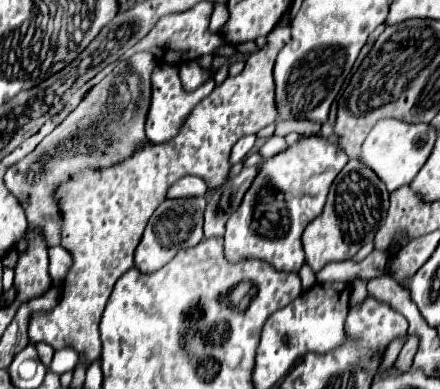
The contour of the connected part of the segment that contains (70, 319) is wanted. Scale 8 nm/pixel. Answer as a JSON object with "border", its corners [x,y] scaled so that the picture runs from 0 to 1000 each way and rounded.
{"border":[[[630,67],[611,93],[607,113],[584,129],[575,144],[566,144],[557,180],[539,201],[516,201],[507,216],[489,221],[489,231],[452,262],[439,288],[416,314],[407,344],[389,365],[348,370],[325,365],[307,375],[307,391],[275,411],[270,422],[257,422],[252,432],[234,437],[189,437],[175,442],[161,463],[134,473],[134,545],[143,545],[143,586],[139,586],[139,632],[161,648],[166,679],[148,710],[143,725],[143,761],[134,781],[111,802],[80,802],[66,823],[66,879],[89,884],[102,879],[120,900],[139,895],[166,895],[180,910],[180,931],[189,925],[193,941],[207,941],[230,915],[230,874],[225,874],[225,823],[230,802],[248,771],[248,756],[261,735],[261,725],[302,689],[302,648],[325,607],[325,591],[334,581],[334,566],[352,545],[352,535],[375,514],[375,494],[389,473],[398,473],[407,458],[439,447],[470,468],[475,494],[493,488],[507,468],[520,458],[525,416],[520,396],[530,370],[561,350],[584,344],[593,329],[630,308],[630,267],[625,267],[625,211],[620,211],[620,165],[634,139],[634,129],[661,103],[657,67]]]}

